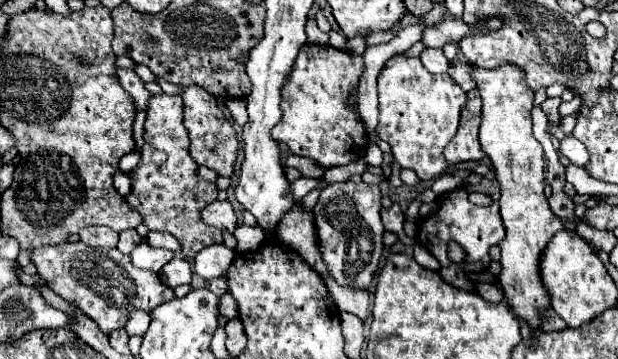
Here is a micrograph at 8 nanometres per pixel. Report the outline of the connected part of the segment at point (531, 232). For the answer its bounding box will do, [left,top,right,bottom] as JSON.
[473,66,563,334]

